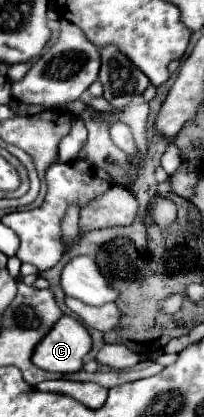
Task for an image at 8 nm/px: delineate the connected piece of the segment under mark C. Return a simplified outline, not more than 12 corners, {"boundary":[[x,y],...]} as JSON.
{"boundary":[[62,316],[34,348],[32,362],[50,372],[82,368],[92,338]]}

